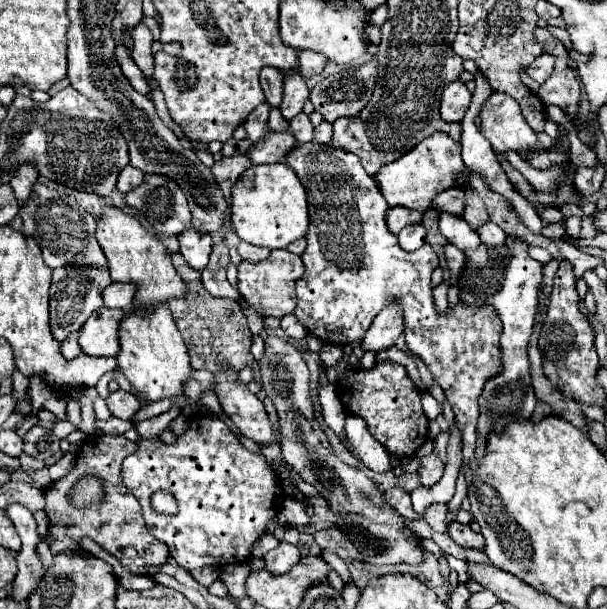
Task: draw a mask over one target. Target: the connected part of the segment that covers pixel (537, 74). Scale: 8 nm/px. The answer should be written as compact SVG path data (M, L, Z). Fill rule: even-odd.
M542 54L538 60L534 60L534 62L526 68L528 76L530 76L532 80L536 80L538 84L546 82L546 78L552 74L552 70L554 70L554 56L550 56L550 54Z

